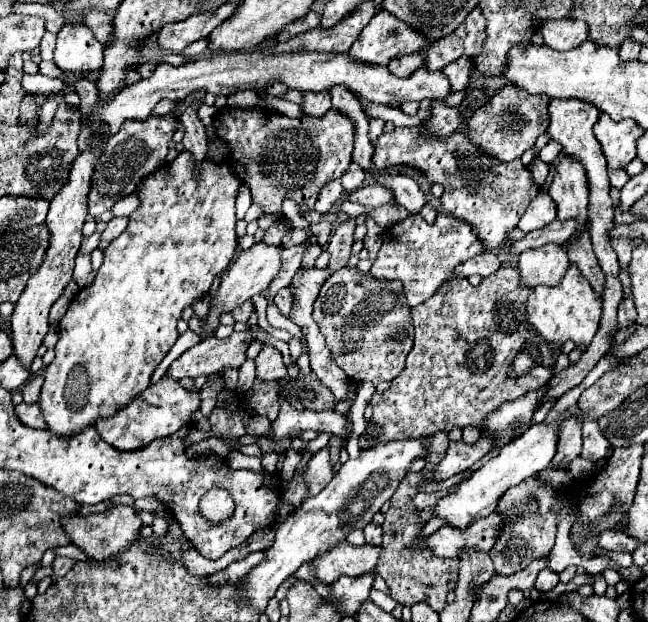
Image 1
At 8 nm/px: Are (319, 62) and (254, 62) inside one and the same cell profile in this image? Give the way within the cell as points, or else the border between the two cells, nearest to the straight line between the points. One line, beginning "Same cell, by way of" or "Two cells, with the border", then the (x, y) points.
Same cell, by way of (288, 63)

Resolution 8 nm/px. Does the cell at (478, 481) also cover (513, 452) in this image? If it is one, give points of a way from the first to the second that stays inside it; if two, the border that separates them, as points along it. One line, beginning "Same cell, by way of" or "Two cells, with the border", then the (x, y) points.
Same cell, by way of (499, 474)

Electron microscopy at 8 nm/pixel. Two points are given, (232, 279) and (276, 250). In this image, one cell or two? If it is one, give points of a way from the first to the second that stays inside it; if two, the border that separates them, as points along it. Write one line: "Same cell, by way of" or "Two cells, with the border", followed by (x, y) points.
Same cell, by way of (251, 269)

